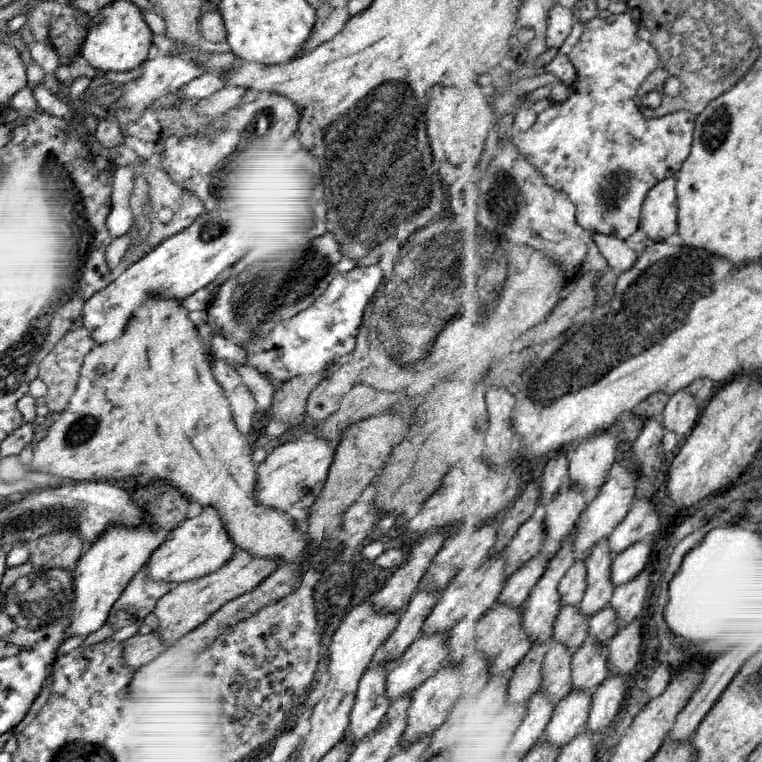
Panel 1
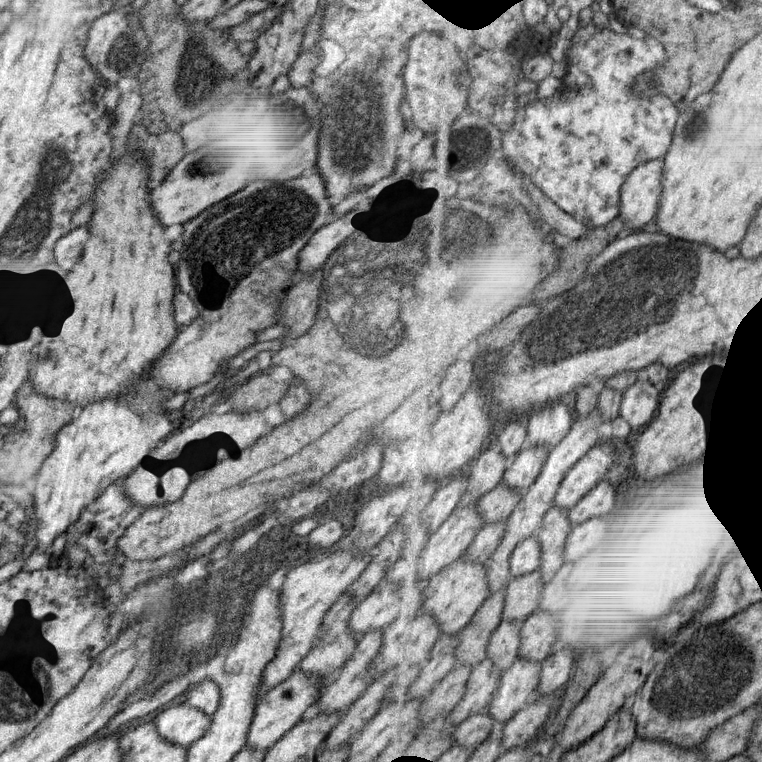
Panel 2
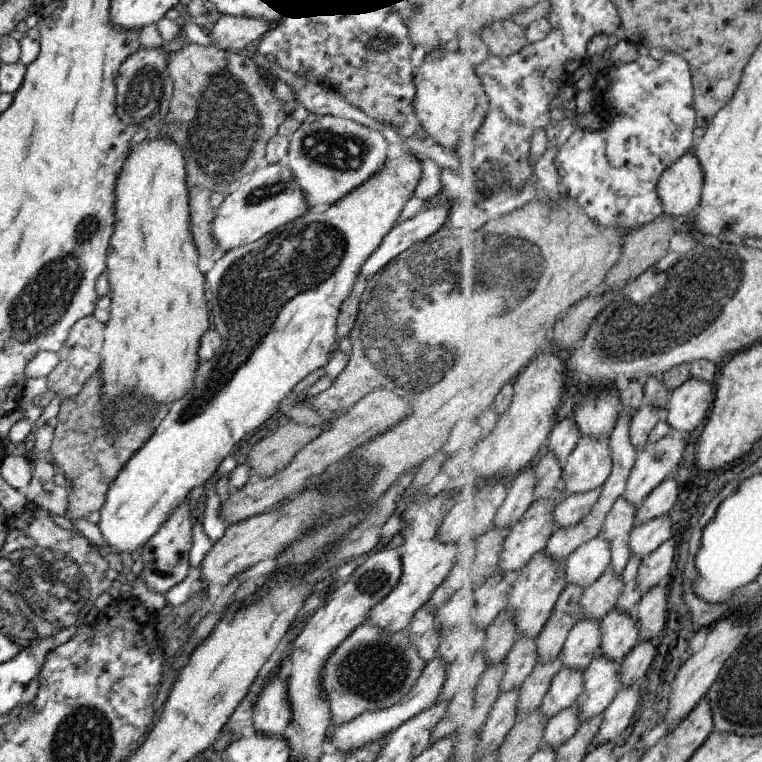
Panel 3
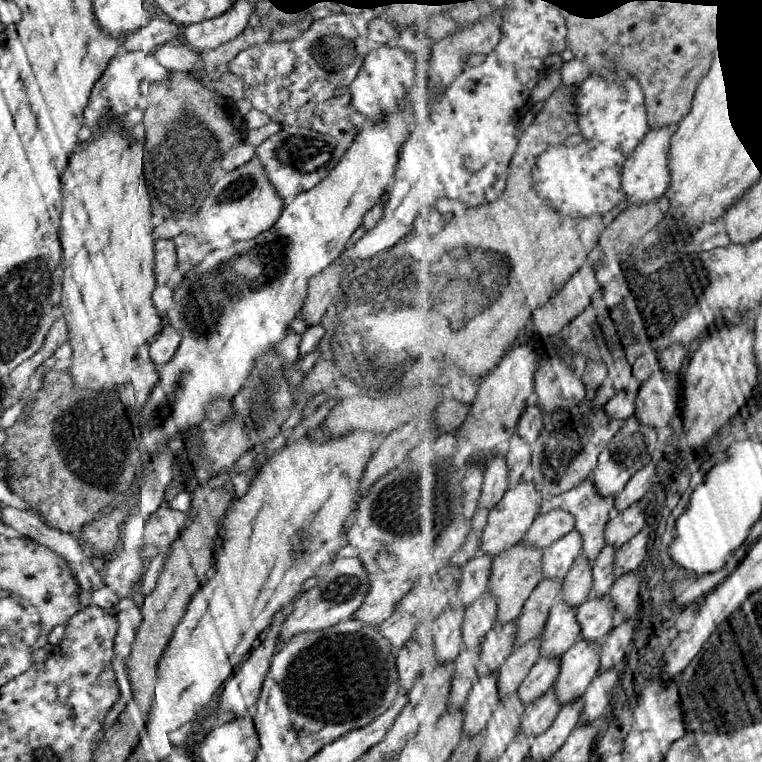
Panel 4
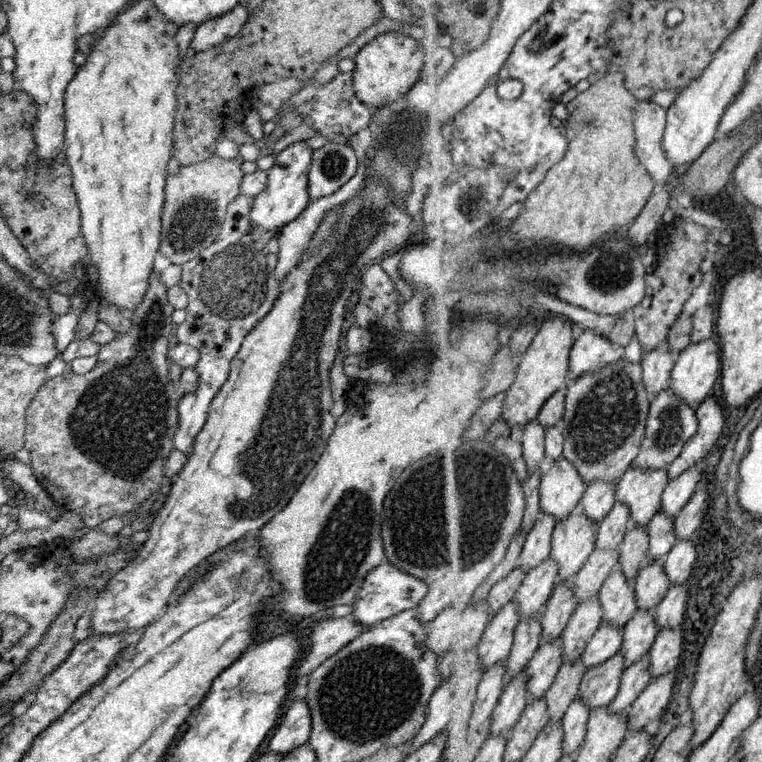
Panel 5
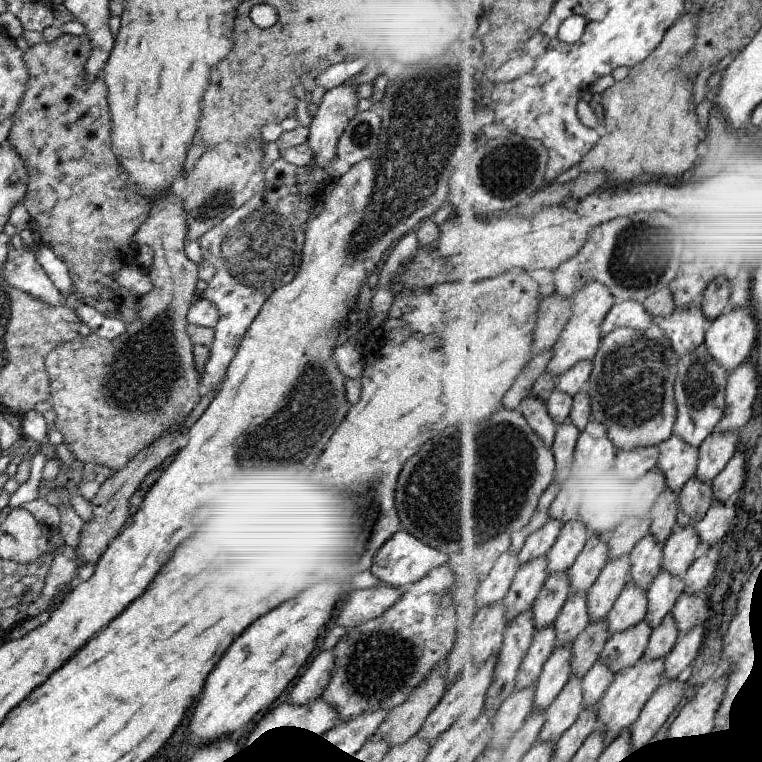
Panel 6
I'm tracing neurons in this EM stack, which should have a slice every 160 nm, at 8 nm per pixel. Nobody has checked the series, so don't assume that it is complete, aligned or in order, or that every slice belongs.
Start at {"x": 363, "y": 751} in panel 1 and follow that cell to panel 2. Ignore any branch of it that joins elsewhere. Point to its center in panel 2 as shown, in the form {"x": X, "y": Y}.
{"x": 355, "y": 674}

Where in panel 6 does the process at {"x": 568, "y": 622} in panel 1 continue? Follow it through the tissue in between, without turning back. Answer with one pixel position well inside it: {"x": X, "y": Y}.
{"x": 664, "y": 517}

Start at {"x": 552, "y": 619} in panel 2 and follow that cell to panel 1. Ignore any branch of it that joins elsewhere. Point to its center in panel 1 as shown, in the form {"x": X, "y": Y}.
{"x": 590, "y": 668}

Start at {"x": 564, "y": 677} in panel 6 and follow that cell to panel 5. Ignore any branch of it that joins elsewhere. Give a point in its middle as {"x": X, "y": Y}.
{"x": 536, "y": 717}

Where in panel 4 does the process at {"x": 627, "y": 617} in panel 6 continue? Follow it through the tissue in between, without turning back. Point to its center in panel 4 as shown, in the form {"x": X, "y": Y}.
{"x": 545, "y": 673}

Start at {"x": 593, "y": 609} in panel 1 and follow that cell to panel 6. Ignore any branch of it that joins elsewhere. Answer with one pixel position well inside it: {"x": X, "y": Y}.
{"x": 679, "y": 461}

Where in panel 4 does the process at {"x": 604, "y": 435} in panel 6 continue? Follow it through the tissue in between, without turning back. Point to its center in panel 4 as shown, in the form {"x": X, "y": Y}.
{"x": 508, "y": 523}

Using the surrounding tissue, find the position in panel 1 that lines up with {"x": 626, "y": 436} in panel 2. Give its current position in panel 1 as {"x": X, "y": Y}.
{"x": 674, "y": 440}

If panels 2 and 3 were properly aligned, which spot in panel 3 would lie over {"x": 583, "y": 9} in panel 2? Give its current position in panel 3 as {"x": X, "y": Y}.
{"x": 596, "y": 26}

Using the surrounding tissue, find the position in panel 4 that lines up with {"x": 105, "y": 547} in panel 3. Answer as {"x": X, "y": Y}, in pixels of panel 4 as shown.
{"x": 66, "y": 583}

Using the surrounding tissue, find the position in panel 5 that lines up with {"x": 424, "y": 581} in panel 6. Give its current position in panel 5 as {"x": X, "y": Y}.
{"x": 413, "y": 606}

